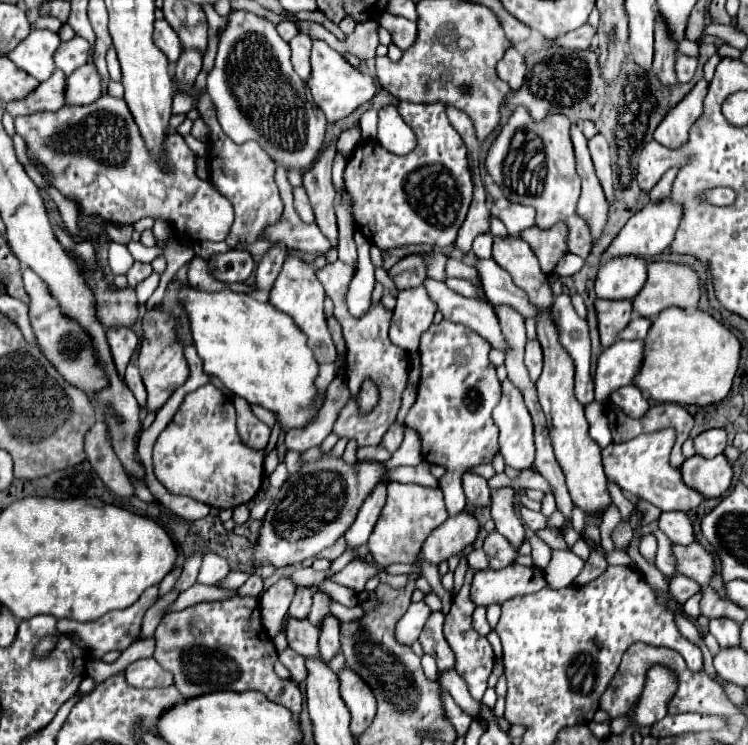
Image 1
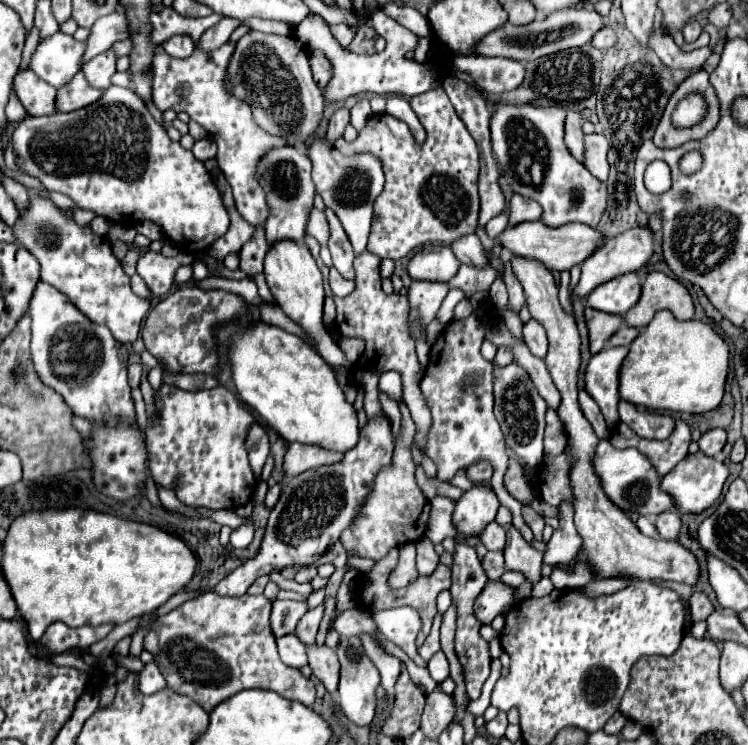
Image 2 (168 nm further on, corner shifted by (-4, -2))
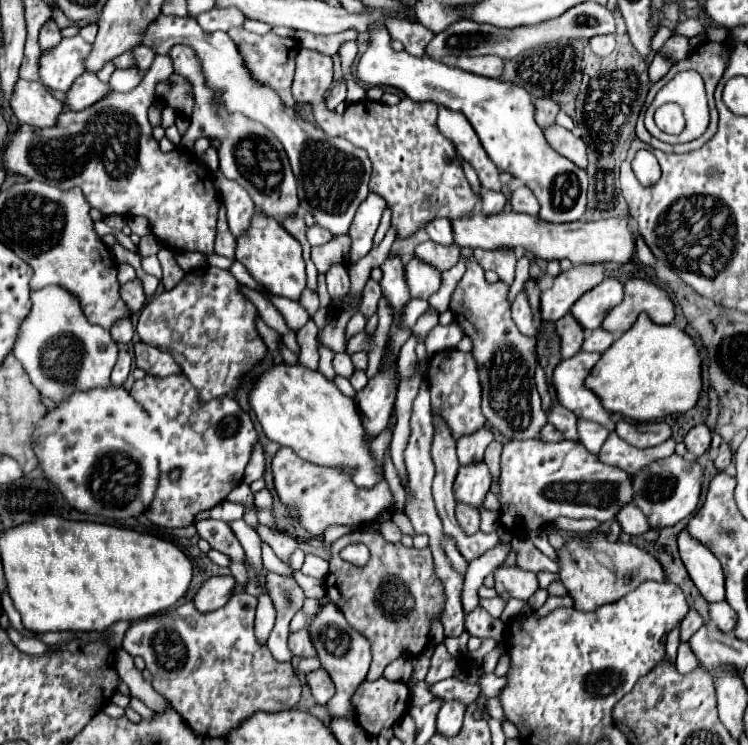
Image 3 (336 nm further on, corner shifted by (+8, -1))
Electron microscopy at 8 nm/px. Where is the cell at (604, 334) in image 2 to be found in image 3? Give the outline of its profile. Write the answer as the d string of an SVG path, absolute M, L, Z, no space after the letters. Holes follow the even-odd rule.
M570 313L564 315L564 319L560 319L560 323L556 323L556 333L560 337L562 359L568 359L580 351L582 341L584 341L584 329L576 323L576 319L572 319Z

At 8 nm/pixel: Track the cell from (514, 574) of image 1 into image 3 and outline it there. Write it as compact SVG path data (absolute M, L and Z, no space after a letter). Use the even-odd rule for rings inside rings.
M476 607L472 613L466 615L466 631L480 639L492 637L500 641L504 633L504 625L498 619L492 619L482 607Z

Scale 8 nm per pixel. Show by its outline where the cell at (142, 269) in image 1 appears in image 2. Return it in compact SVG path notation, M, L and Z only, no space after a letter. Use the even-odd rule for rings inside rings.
M144 252L138 258L136 272L148 284L154 298L162 298L164 294L168 294L168 290L174 284L174 280L172 280L174 272L180 266L188 266L192 262L194 262L194 258L190 254L186 254L186 252L180 252L174 258L166 258L162 254L158 254L158 252Z

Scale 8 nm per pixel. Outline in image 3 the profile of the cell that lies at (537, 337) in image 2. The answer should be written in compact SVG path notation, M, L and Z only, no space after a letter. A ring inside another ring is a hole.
M524 289L512 301L512 319L524 335L536 335L536 327L532 321L532 307Z

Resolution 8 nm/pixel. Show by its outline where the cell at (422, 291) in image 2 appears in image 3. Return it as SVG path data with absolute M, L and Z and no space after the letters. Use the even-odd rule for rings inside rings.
M412 257L410 263L406 265L406 281L410 287L410 295L416 299L428 299L432 293L436 293L440 289L442 283L442 273L430 265L424 263L418 257Z

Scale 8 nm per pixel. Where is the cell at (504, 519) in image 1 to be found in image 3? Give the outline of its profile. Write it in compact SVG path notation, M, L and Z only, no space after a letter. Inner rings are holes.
M514 565L498 567L494 573L494 579L496 579L496 593L504 601L508 601L508 599L528 601L538 589L536 575L532 575L528 571L516 571Z

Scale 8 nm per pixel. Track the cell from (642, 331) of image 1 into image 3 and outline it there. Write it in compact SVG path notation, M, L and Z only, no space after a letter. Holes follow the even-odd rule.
M596 329L592 333L586 335L584 343L582 343L582 351L588 351L588 353L604 353L612 343L614 343L614 335L604 331L604 329Z

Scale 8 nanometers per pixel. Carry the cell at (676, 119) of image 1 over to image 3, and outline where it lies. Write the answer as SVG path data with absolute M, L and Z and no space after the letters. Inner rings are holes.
M706 41L706 43L702 43L702 45L698 45L686 59L682 59L680 63L676 63L670 71L668 71L668 75L666 77L662 77L658 83L654 83L652 87L650 87L650 91L648 91L646 96L646 101L644 106L642 107L639 117L636 123L635 132L638 135L638 139L642 139L642 141L646 141L646 143L650 143L654 149L660 149L660 151L666 151L666 153L686 153L686 151L692 151L692 149L698 149L698 147L702 147L706 141L710 141L712 137L714 137L714 133L716 133L718 128L718 111L716 105L714 105L714 92L720 81L720 77L722 77L722 73L724 73L724 69L728 67L728 57L730 57L730 49L732 49L732 45L730 45L730 41L724 41L724 43L718 43L718 41ZM686 69L694 69L702 75L702 79L705 85L705 91L708 99L708 105L710 109L710 123L708 125L708 129L706 129L706 133L700 137L700 139L694 139L694 141L690 141L690 143L682 143L682 145L666 145L666 143L662 143L662 141L658 141L656 137L652 137L648 131L646 131L646 127L644 125L644 116L646 109L650 106L650 101L654 99L656 96L656 91L658 91L658 87L660 87L660 83L662 85L666 85L676 73L680 73L680 71L686 71Z

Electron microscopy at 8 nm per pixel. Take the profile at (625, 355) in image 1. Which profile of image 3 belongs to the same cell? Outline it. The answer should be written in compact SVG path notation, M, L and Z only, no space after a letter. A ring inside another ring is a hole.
M584 351L576 353L570 359L562 359L554 367L552 387L556 391L556 401L562 407L570 409L578 419L596 421L614 431L614 421L608 415L608 411L604 413L604 407L600 405L598 397L584 387L584 379L598 359L600 353L584 353Z

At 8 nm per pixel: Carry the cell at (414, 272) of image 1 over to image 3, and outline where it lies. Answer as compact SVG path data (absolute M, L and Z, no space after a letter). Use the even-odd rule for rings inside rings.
M426 241L416 247L414 255L418 259L424 259L426 263L440 267L440 271L446 271L458 263L460 247L458 245L440 245L436 241Z

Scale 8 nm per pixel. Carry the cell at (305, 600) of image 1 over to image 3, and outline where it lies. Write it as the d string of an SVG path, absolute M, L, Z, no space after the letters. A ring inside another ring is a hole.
M306 629L290 635L290 639L288 639L288 649L292 651L294 657L316 657L316 649L312 647Z

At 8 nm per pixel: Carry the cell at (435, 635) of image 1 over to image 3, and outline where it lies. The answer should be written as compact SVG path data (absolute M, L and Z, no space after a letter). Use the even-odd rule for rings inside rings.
M378 531L360 533L354 541L364 543L370 549L370 561L358 569L344 563L338 555L340 547L346 545L346 535L330 543L330 569L324 579L326 597L334 601L346 615L348 623L362 635L372 639L372 665L366 675L368 681L382 677L386 665L398 657L418 657L430 641L432 619L442 613L444 587L434 575L434 561L430 549L404 547L400 543L388 543Z

